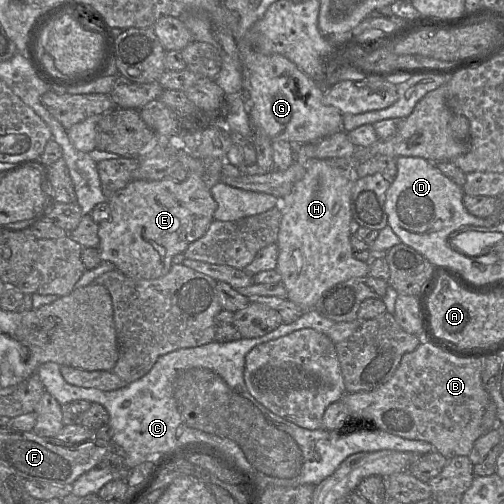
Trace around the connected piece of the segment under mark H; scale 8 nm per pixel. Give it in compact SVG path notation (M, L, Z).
M309 158L303 166L306 169L304 177L294 185L290 193L278 198L281 202L281 222L276 242L278 259L275 270L281 275L287 299L306 312L313 309L320 297L335 285L351 278L367 276L369 265L354 258L350 243L354 228L350 210L353 171L343 170L329 160L317 158Z

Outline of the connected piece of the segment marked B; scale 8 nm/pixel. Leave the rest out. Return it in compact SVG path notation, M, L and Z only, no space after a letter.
M422 340L412 352L405 354L393 376L379 388L369 392L345 393L340 399L350 416L350 422L370 423L375 428L410 440L430 443L447 459L468 456L474 442L483 433L483 416L490 401L482 383L484 359L459 358Z

